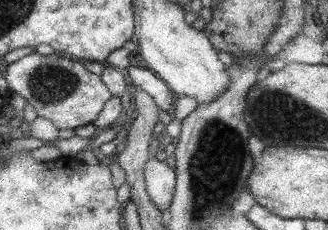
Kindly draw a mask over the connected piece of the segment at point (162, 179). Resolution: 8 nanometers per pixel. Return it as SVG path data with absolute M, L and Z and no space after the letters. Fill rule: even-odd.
M150 158L144 166L145 188L156 207L163 211L170 207L175 191L176 174L168 163Z

